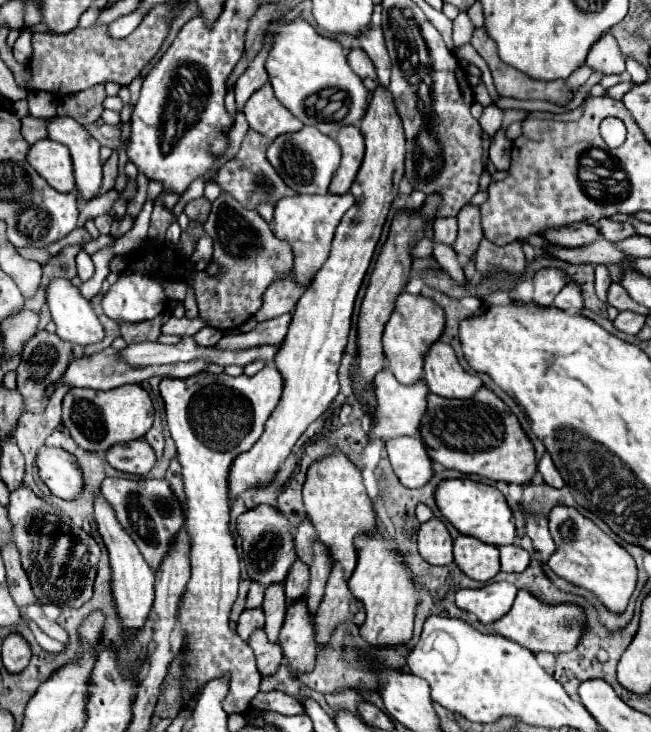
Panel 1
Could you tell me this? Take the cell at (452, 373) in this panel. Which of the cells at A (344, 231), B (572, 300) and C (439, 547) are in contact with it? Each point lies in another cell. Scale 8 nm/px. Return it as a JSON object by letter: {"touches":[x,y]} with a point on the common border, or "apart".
{"A":"apart","B":"apart","C":"apart"}

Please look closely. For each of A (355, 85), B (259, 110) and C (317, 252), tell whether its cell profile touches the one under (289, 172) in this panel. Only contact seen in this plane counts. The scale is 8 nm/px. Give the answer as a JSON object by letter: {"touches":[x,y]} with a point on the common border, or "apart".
{"A":{"touches":[319,130]},"B":{"touches":[287,133]},"C":{"touches":[312,193]}}

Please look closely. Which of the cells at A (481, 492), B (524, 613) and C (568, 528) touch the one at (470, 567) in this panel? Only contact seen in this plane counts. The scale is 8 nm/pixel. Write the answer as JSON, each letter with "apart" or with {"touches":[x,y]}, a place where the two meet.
{"A":{"touches":[480,540]},"B":"apart","C":"apart"}

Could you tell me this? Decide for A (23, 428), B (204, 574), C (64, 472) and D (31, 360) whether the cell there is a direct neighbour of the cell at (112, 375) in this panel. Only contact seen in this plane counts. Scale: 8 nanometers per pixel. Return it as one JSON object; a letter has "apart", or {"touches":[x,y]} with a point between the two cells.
{"A":{"touches":[67,383]},"B":{"touches":[184,377]},"C":"apart","D":{"touches":[66,369]}}

